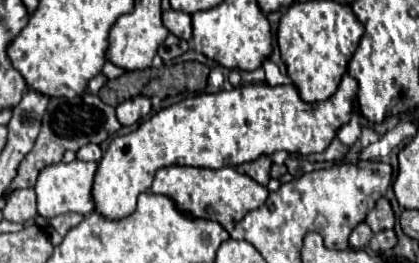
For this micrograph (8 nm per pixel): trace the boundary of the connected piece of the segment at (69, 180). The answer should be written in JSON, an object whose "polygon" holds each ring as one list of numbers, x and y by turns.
{"polygon":[[71,161,71,163,55,163,45,169,41,169,37,183,35,183,35,193,37,193,37,213,45,219,51,219,55,215,63,215,69,211,87,215,93,211,93,201,91,201,91,187,93,187,93,177,97,171,97,163,85,163,85,161]]}

